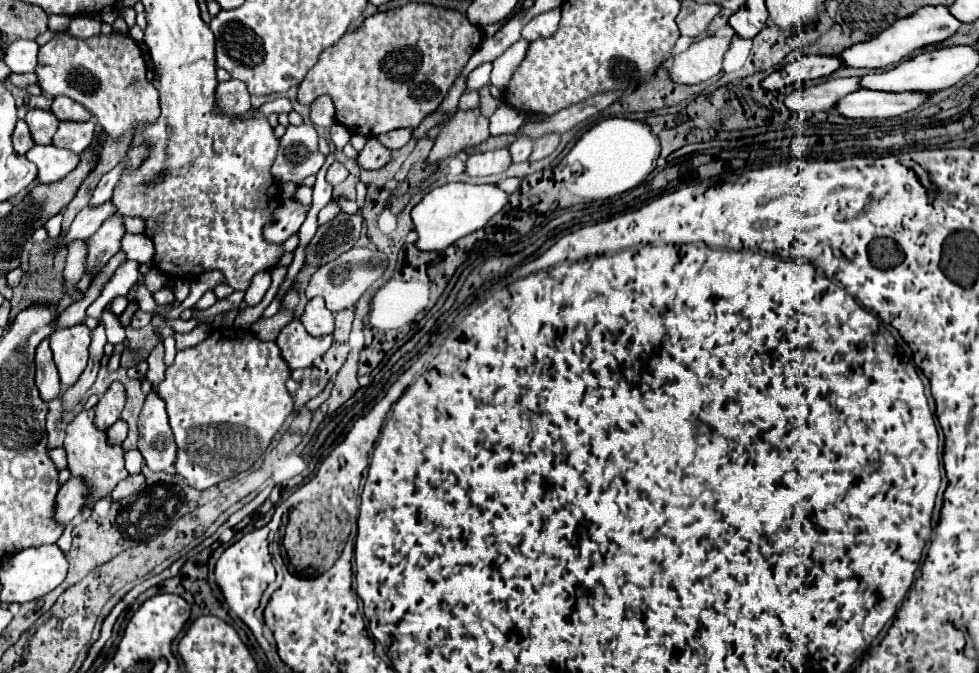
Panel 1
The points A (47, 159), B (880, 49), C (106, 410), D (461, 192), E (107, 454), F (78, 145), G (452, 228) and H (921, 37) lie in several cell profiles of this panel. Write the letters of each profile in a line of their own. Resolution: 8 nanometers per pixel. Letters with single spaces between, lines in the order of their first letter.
A
B H
C
D G
E
F

